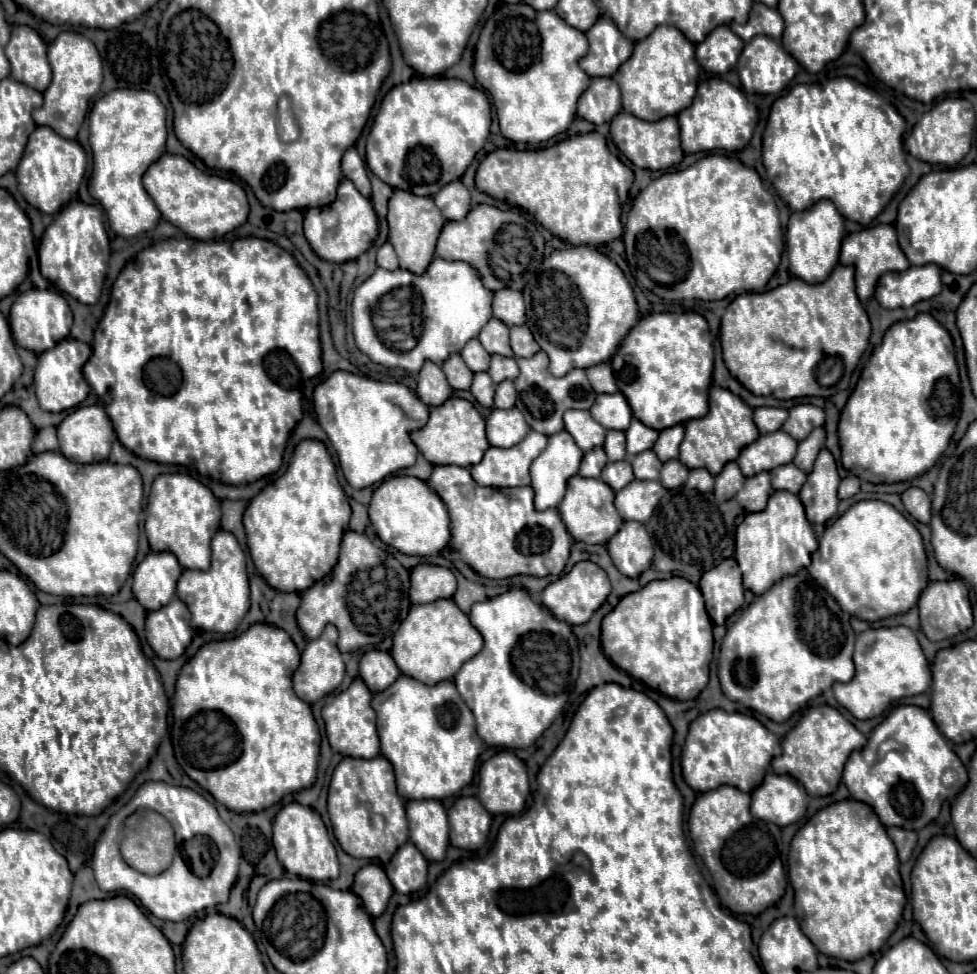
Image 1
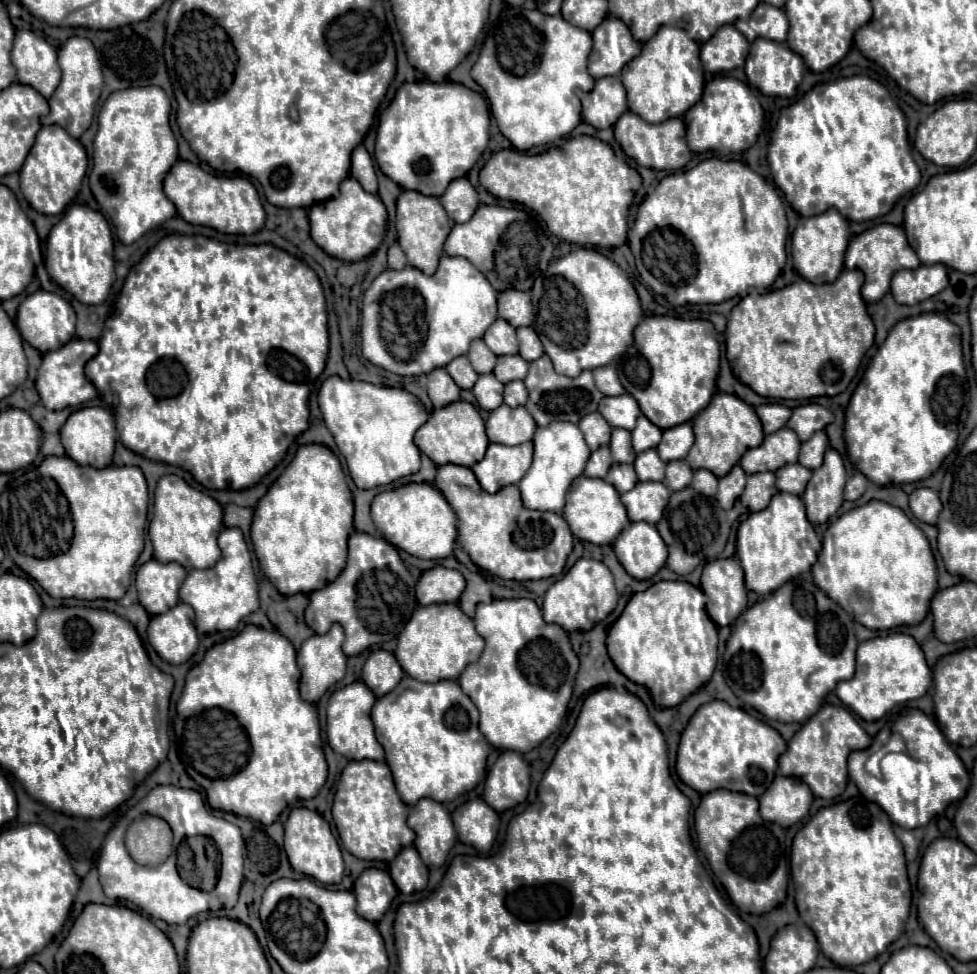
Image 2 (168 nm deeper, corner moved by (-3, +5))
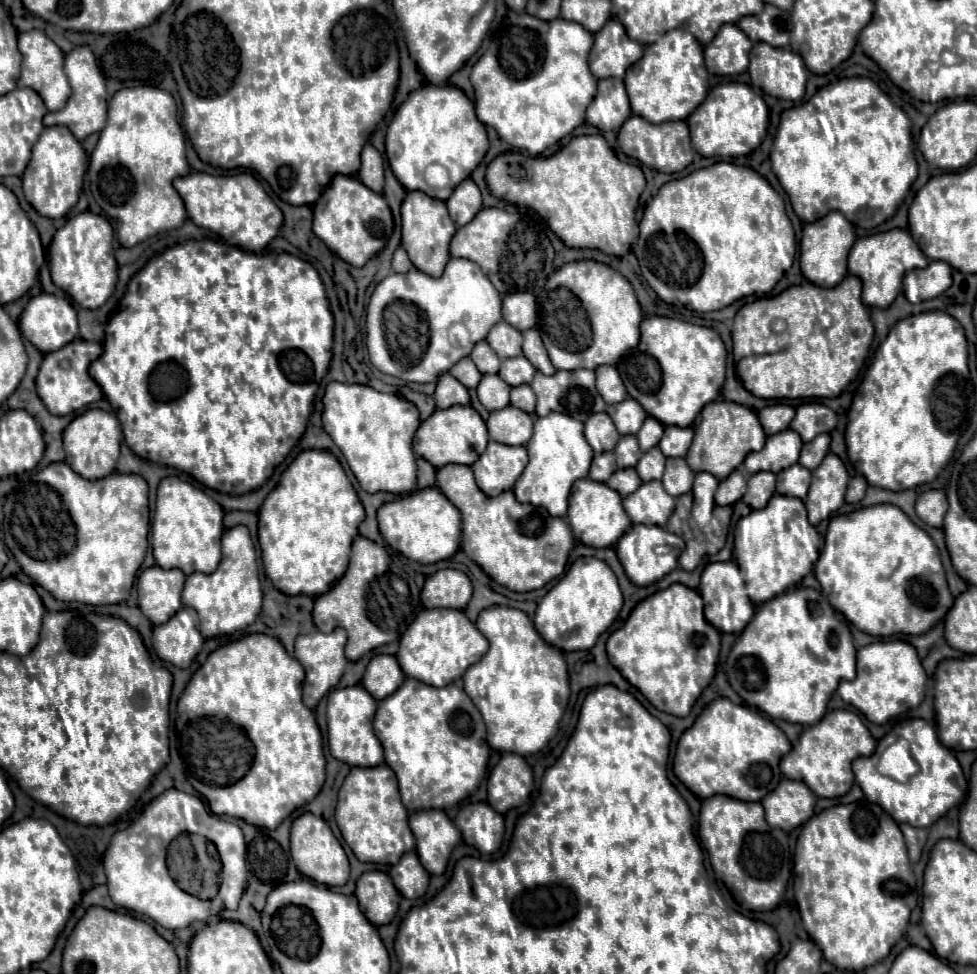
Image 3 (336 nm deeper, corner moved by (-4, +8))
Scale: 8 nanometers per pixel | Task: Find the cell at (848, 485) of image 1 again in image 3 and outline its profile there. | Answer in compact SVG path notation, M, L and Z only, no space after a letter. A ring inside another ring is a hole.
M863 475L853 477L853 479L849 481L845 501L847 501L847 503L857 503L857 501L861 501L863 495L865 495L865 489L867 489L867 481L863 479Z

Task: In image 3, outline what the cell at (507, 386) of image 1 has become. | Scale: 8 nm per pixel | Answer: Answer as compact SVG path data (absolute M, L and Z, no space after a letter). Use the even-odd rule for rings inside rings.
M529 385L511 387L511 405L533 415L535 413L535 393L531 391L531 387Z

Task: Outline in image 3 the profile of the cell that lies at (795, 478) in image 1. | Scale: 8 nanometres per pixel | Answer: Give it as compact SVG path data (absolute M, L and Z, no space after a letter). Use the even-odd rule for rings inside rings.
M795 463L795 467L787 467L787 471L781 471L777 475L777 493L805 499L809 483L811 483L811 471Z

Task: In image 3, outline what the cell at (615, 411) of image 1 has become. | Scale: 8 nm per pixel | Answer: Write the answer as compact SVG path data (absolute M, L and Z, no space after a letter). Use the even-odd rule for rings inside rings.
M631 397L623 399L621 403L609 405L607 415L611 415L611 419L621 435L635 435L635 431L639 431L639 427L643 425L643 419L647 417L643 407L639 407L639 403Z

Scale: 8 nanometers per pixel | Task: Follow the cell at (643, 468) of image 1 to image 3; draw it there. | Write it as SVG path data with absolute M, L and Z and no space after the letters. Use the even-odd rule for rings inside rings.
M653 447L651 451L643 453L639 463L635 465L635 471L643 481L653 481L661 479L665 471L665 455L659 451L659 447Z

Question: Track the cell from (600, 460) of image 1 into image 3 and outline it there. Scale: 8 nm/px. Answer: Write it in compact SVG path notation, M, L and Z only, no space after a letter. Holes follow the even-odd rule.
M605 451L605 453L599 453L593 457L593 463L591 463L591 471L589 471L589 477L595 479L595 481L607 481L611 477L611 473L617 469L615 465L615 455L611 451Z

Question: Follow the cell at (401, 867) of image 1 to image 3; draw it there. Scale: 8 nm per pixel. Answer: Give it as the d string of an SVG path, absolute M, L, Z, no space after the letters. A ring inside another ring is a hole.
M415 851L405 853L397 865L391 867L389 871L397 891L407 897L407 899L415 899L421 897L427 891L429 885L429 873L423 869L423 865L419 863L419 857L415 855Z

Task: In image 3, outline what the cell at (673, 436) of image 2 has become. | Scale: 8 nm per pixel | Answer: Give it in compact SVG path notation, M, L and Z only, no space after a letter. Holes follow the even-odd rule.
M665 427L663 439L659 441L659 449L667 457L685 457L693 439L693 429L691 427Z

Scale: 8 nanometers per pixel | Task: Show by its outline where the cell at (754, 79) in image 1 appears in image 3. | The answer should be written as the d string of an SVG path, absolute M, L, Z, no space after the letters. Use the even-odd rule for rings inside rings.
M755 43L749 63L751 83L767 95L799 101L805 95L807 67L789 47Z

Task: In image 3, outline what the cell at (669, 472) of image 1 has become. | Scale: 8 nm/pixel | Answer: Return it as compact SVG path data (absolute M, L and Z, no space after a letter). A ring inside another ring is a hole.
M667 459L665 475L661 481L669 495L679 497L683 493L689 493L693 479L695 479L695 473L691 471L685 459Z

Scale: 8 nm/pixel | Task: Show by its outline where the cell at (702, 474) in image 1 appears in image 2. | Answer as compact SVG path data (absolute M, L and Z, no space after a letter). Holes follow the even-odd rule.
M696 470L694 472L694 480L690 484L694 490L698 490L698 494L706 494L708 498L712 498L716 494L716 486L718 486L718 478L714 474L710 474L708 470Z

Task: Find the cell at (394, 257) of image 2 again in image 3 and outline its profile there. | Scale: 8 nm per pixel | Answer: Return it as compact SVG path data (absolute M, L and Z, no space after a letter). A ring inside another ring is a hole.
M397 247L395 255L393 255L393 271L403 273L403 271L409 271L411 267L413 267L413 263L409 261L409 257L407 257L405 249L403 249L403 247Z

